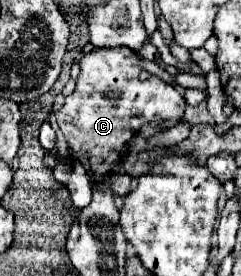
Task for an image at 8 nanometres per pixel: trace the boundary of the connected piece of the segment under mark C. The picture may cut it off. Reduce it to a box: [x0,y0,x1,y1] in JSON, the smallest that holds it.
[56,46,186,178]

